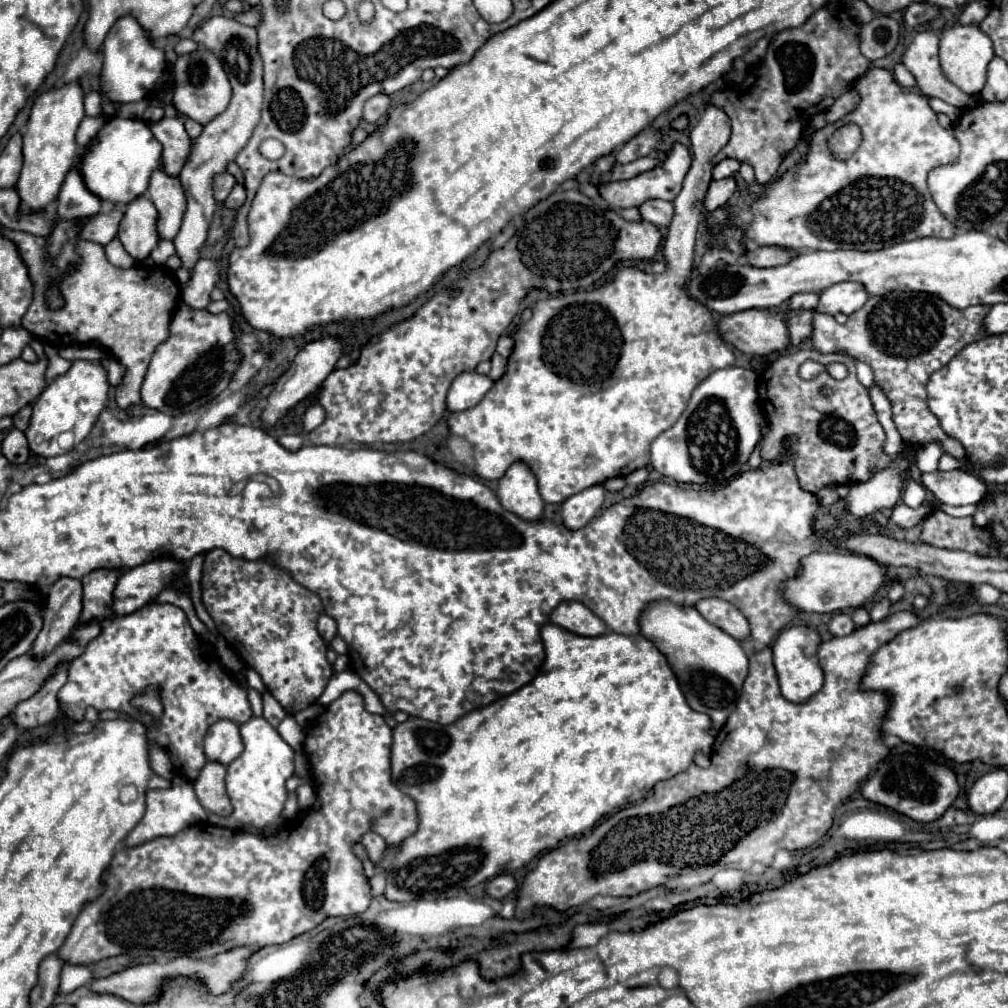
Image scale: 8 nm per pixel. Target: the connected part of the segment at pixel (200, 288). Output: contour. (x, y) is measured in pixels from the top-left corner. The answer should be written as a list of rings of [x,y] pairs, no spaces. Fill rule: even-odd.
[[[202,258],[194,266],[194,274],[182,292],[182,300],[194,310],[204,310],[210,304],[210,294],[220,278],[220,260]]]

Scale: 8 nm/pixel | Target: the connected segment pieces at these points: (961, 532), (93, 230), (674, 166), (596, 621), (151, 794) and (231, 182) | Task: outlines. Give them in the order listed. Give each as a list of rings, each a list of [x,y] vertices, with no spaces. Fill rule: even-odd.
[[[942,510],[932,512],[922,522],[922,542],[936,548],[966,550],[982,556],[996,556],[998,552],[988,546],[988,532],[972,526],[972,518],[954,518]]]
[[[114,208],[112,212],[106,212],[106,214],[104,212],[96,214],[94,218],[84,222],[80,238],[92,240],[92,242],[98,242],[98,244],[106,246],[118,234],[122,216],[124,216],[124,212],[120,208]]]
[[[676,142],[672,144],[672,148],[666,152],[666,158],[652,170],[648,172],[642,172],[640,176],[634,176],[630,180],[618,180],[618,182],[610,182],[610,184],[602,184],[598,186],[600,188],[600,194],[604,196],[604,200],[608,202],[608,206],[612,210],[618,210],[618,208],[630,208],[630,206],[640,206],[644,200],[650,200],[650,198],[662,198],[662,200],[674,200],[676,194],[680,192],[682,188],[682,182],[684,182],[684,176],[690,168],[690,162],[692,162],[692,156],[690,156],[690,150]]]
[[[562,602],[552,612],[550,622],[580,636],[600,636],[606,632],[604,620],[600,620],[590,608],[580,602]]]
[[[176,776],[172,782],[174,782],[174,786],[168,790],[148,790],[146,792],[146,812],[144,812],[142,820],[124,838],[126,846],[134,848],[136,844],[144,844],[144,842],[154,840],[158,836],[174,836],[180,830],[184,830],[196,822],[206,822],[208,812],[196,800],[192,784],[182,776]]]
[[[230,172],[218,174],[216,180],[214,180],[214,198],[218,202],[224,202],[228,198],[228,194],[232,192],[234,186],[236,186],[236,180],[234,180],[234,176]]]

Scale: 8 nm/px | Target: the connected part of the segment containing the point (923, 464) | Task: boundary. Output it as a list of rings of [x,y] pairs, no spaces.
[[[932,442],[928,446],[917,450],[916,466],[922,473],[934,472],[938,468],[938,462],[942,454],[941,444]]]

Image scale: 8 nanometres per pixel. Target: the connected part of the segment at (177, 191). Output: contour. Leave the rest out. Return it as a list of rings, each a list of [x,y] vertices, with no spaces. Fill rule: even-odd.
[[[158,168],[150,178],[146,196],[158,210],[156,228],[160,240],[172,240],[180,230],[182,216],[186,210],[186,198],[180,180],[166,176],[162,168]]]

